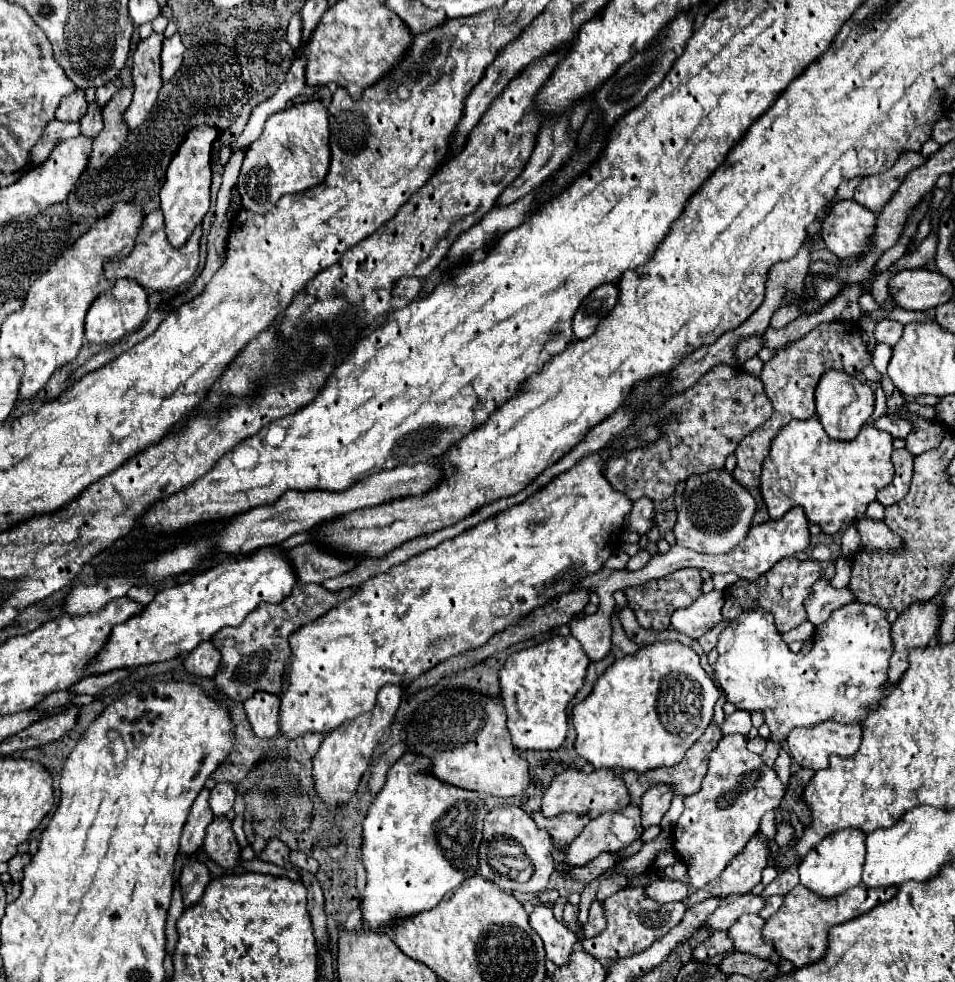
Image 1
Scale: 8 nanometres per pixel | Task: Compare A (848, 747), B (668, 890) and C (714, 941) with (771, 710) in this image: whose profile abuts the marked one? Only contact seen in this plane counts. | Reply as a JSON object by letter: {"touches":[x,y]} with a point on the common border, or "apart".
{"A":{"touches":[820,723]},"B":"apart","C":"apart"}

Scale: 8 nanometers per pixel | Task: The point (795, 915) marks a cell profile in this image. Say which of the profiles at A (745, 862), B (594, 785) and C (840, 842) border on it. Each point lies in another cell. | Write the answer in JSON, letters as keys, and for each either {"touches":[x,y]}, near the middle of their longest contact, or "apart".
{"A":"apart","B":"apart","C":{"touches":[829,896]}}

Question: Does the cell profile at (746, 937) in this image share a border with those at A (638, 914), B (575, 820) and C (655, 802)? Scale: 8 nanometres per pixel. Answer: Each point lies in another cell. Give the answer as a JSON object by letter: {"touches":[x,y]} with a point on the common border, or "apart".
{"A":"apart","B":"apart","C":"apart"}

